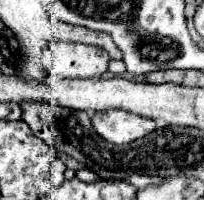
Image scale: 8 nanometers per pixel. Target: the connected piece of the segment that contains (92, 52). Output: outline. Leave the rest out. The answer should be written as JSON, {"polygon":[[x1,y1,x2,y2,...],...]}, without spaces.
{"polygon":[[59,42,41,56,43,70,59,78,99,78,107,62,109,54,103,48,67,42]]}

